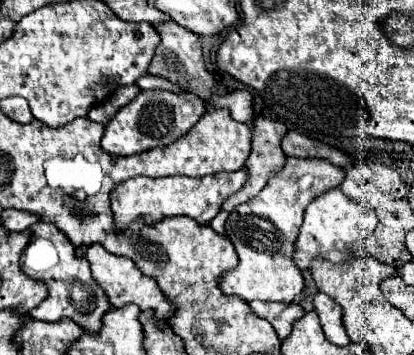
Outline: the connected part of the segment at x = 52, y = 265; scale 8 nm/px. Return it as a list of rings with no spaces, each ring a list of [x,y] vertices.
[[[35,223],[31,231],[33,235],[21,255],[21,271],[31,279],[45,283],[49,291],[47,299],[39,307],[35,307],[35,311],[31,311],[31,317],[43,321],[69,317],[81,327],[85,327],[85,331],[99,331],[103,311],[107,311],[107,307],[111,305],[107,303],[103,289],[93,283],[89,261],[85,257],[77,257],[71,241],[67,241],[57,227],[51,227],[51,223]]]

